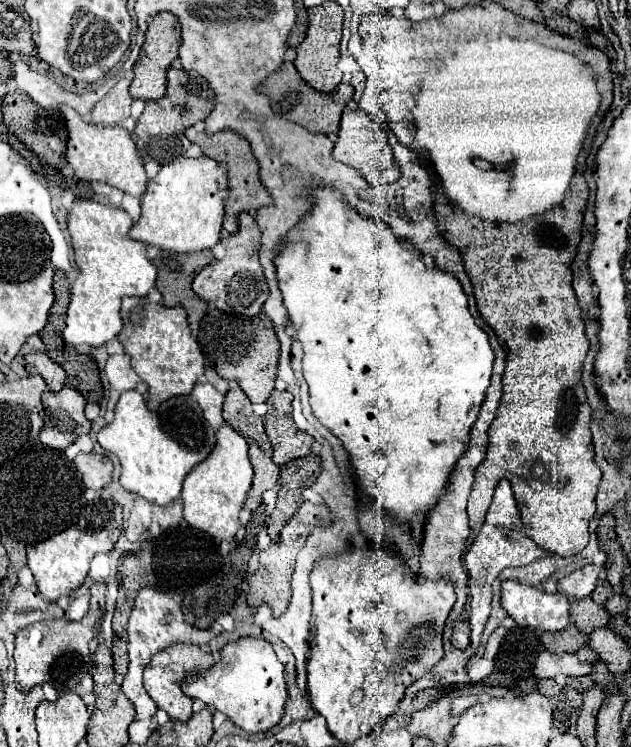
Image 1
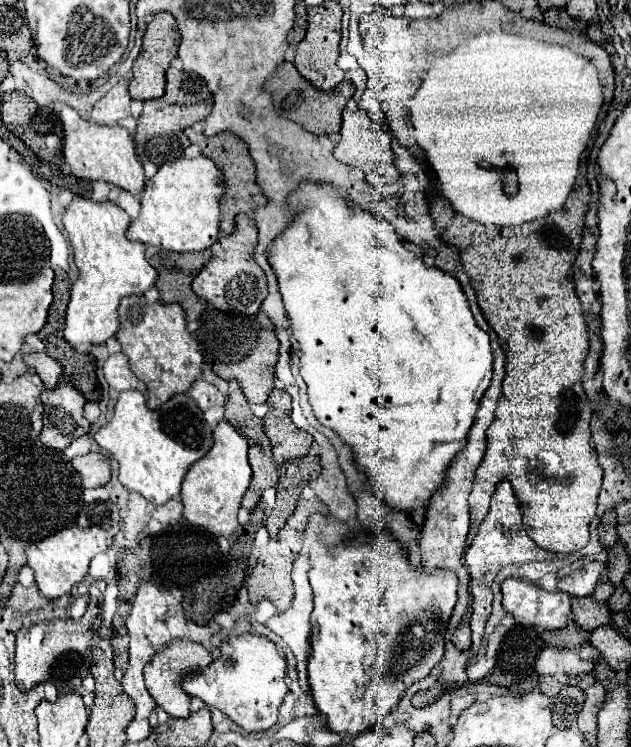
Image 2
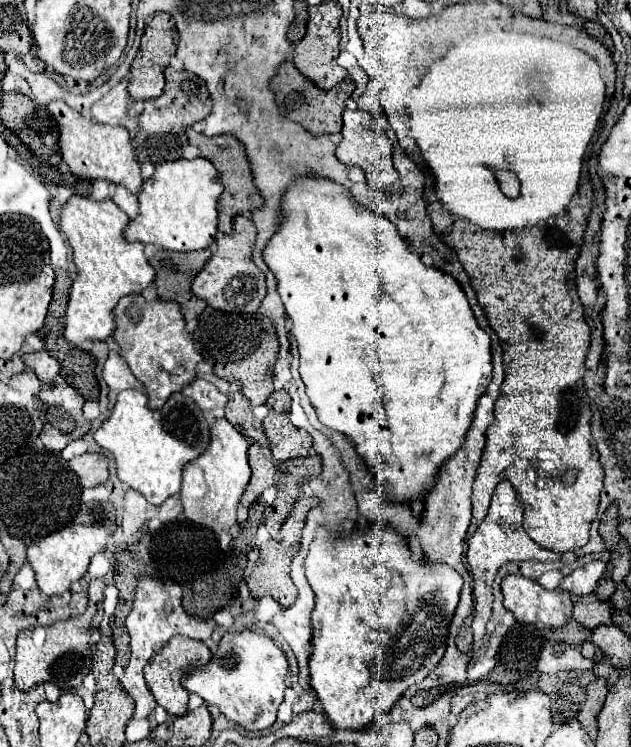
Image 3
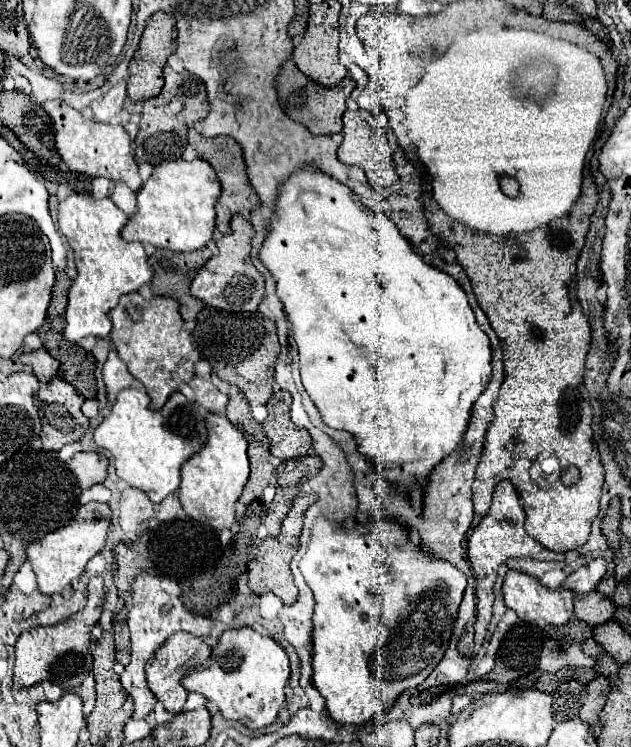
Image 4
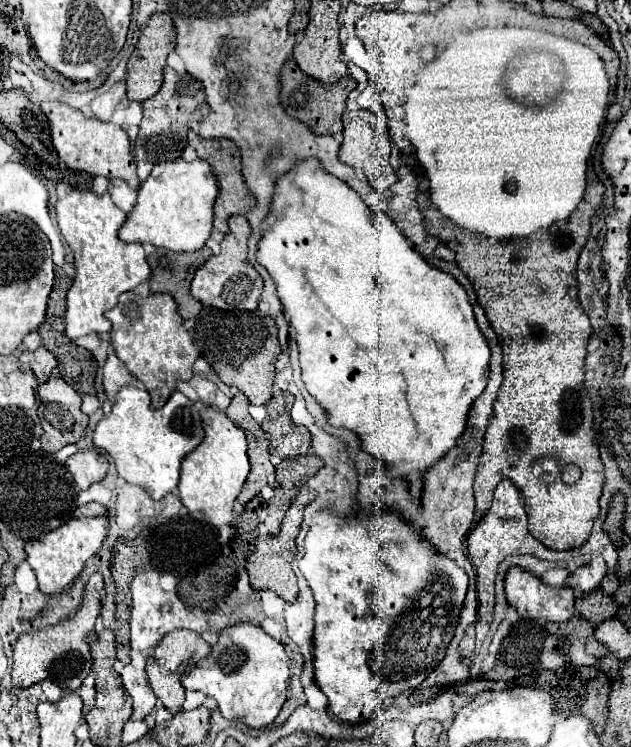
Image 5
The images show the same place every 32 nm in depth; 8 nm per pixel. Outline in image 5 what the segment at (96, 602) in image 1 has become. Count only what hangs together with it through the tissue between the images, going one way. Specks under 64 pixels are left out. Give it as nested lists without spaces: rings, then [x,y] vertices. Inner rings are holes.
[[[94,574],[86,588],[86,598],[82,608],[68,620],[56,626],[44,626],[32,634],[24,634],[14,644],[14,668],[12,668],[12,684],[16,688],[28,688],[42,680],[52,680],[60,688],[76,690],[82,680],[90,674],[92,656],[88,646],[88,636],[94,630],[94,622],[102,608],[102,576]]]

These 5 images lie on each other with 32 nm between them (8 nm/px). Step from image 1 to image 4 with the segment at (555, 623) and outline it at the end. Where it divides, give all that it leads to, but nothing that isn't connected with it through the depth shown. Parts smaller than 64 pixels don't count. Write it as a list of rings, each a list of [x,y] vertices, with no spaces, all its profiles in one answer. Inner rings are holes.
[[[510,570],[506,574],[504,584],[502,584],[502,592],[504,592],[504,604],[510,610],[514,610],[522,622],[534,624],[540,629],[544,629],[548,625],[562,626],[574,614],[574,606],[572,606],[574,594],[570,590],[548,590],[536,578],[522,574],[522,572],[516,572],[516,570]]]

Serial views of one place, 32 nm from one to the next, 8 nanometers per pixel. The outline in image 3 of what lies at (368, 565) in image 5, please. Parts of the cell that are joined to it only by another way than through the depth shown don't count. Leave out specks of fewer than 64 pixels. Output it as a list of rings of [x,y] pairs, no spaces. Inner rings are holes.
[[[390,526],[384,528],[376,528],[376,530],[366,530],[366,536],[358,536],[358,532],[350,532],[350,534],[342,534],[338,538],[332,538],[324,528],[316,530],[316,538],[310,546],[310,552],[306,556],[306,578],[314,590],[316,596],[316,608],[312,612],[312,656],[310,656],[310,686],[316,692],[316,698],[324,710],[324,714],[328,716],[330,724],[334,726],[334,730],[362,730],[368,724],[372,724],[378,716],[386,714],[392,710],[392,706],[400,700],[400,696],[404,694],[406,688],[410,688],[412,684],[422,682],[430,670],[440,662],[440,658],[444,656],[446,650],[446,636],[448,636],[448,626],[456,604],[460,600],[460,588],[462,588],[462,576],[446,566],[446,564],[434,564],[428,566],[422,560],[414,560],[412,552],[408,548],[408,544],[404,542],[404,538],[394,532]]]

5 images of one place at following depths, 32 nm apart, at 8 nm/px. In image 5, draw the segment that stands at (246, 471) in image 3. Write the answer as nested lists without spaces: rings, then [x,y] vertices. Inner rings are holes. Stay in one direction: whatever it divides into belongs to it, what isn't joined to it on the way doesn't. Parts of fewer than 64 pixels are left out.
[[[202,408],[202,422],[206,436],[202,444],[182,462],[178,496],[192,518],[206,522],[214,528],[220,528],[224,524],[230,526],[234,520],[234,500],[238,498],[250,470],[246,456],[246,436],[238,426],[230,422],[224,412],[216,408]]]

